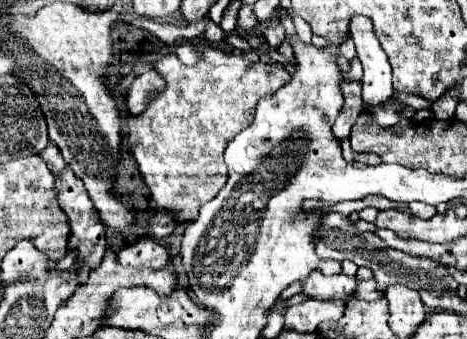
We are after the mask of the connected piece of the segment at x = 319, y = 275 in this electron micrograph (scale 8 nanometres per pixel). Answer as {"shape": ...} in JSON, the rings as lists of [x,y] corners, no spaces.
{"shape":[[[312,271],[302,283],[302,293],[318,301],[346,301],[356,293],[356,277],[344,273],[324,275],[322,271]]]}

